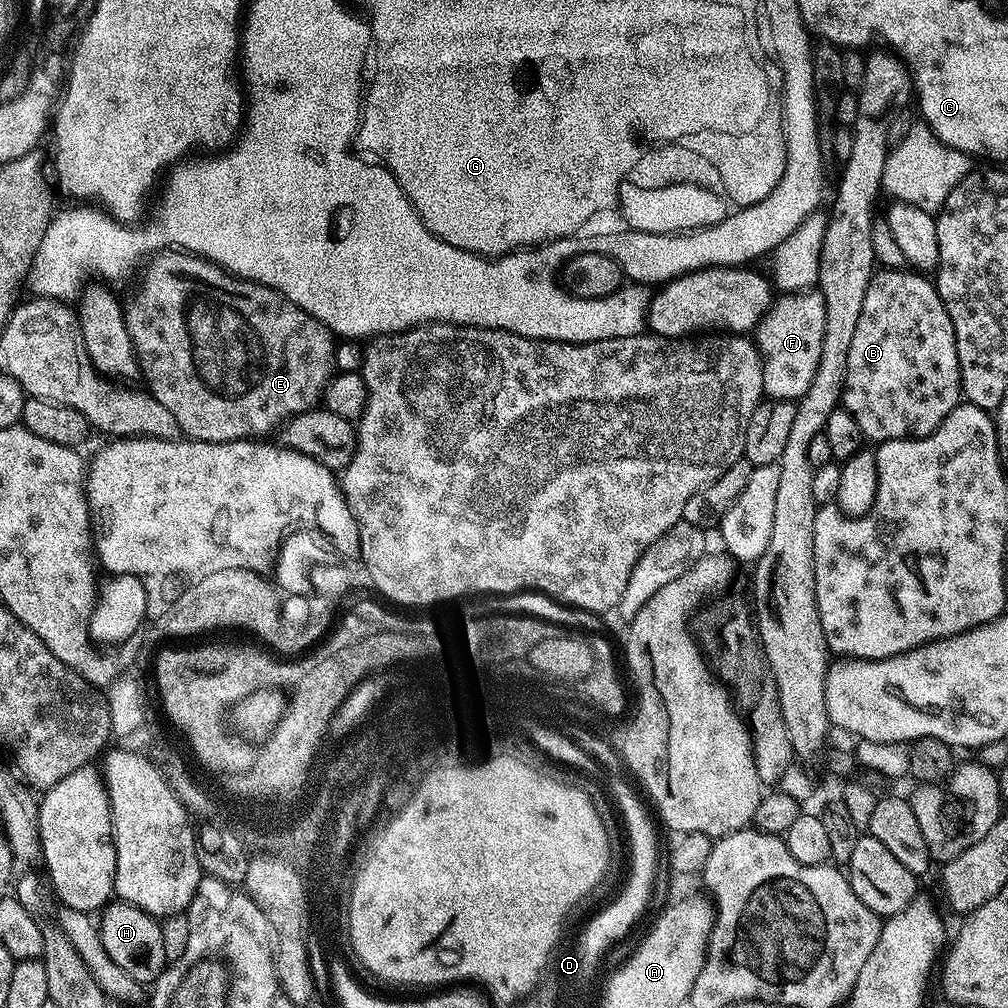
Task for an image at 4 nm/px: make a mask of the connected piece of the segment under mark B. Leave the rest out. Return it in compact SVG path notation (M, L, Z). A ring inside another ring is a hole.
M880 270L873 275L871 282L866 286L866 298L862 302L862 315L858 318L858 327L854 330L854 339L850 342L850 354L846 358L842 406L852 415L854 422L858 422L862 434L869 441L911 440L917 436L928 436L956 409L956 405L961 403L960 367L958 366L954 326L950 322L950 314L946 314L946 306L942 306L942 298L938 294L935 283L929 277L927 280L924 276L927 275L916 270Z

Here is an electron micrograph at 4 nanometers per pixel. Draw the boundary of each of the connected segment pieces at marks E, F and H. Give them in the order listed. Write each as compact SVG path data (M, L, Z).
M168 250L163 253L161 260L156 260L152 264L152 270L148 282L144 286L144 293L140 296L140 305L136 312L129 311L126 319L128 321L128 333L136 347L136 359L140 362L142 380L145 380L147 391L170 414L174 414L174 419L178 421L181 433L185 437L201 440L202 442L230 442L231 440L247 440L249 438L264 438L271 428L279 429L281 425L292 419L299 412L309 411L321 403L324 387L334 375L334 365L336 363L337 341L334 339L331 330L318 322L310 314L306 314L298 306L294 306L280 292L275 292L273 288L267 288L261 284L255 284L249 280L242 280L235 276L229 276L223 268L209 264L199 257L185 254L179 250Z
M818 290L781 295L756 325L754 343L764 358L764 391L771 399L795 402L810 390L822 358L825 330L826 302Z
M121 900L105 905L100 915L102 918L98 920L98 927L108 956L139 985L151 985L168 964L159 921L133 904Z

